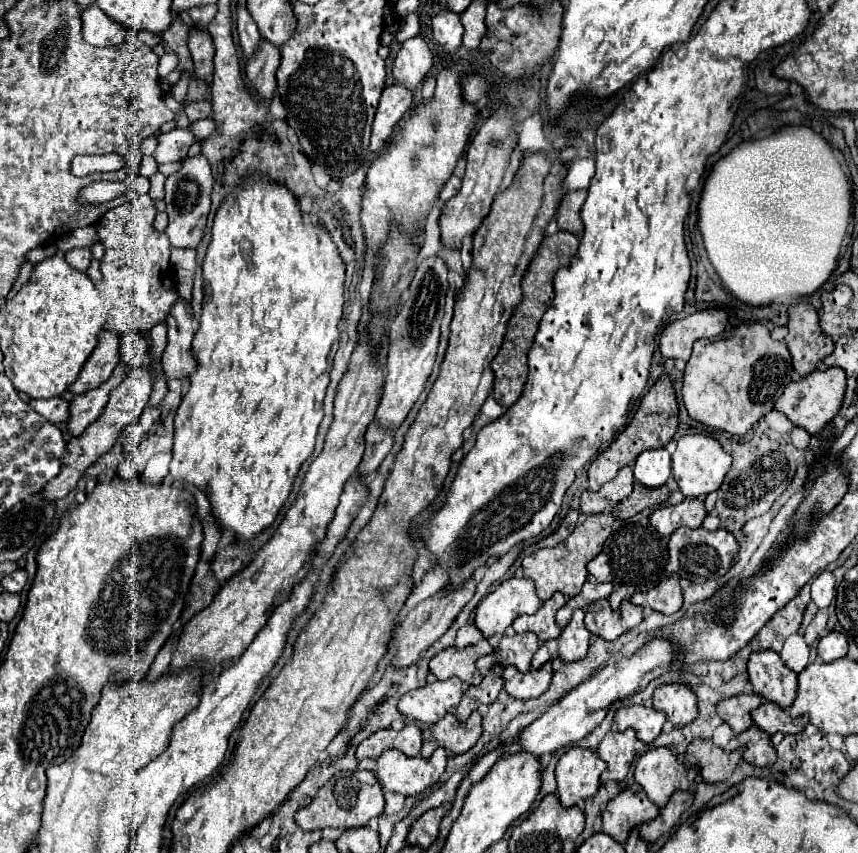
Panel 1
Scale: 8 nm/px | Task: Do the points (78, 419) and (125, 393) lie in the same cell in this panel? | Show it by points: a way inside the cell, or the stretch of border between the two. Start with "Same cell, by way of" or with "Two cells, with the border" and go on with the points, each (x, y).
Two cells, with the border (73, 438), (84, 433), (85, 429), (101, 416), (103, 409), (105, 409), (109, 402), (111, 391), (116, 389), (130, 372)

